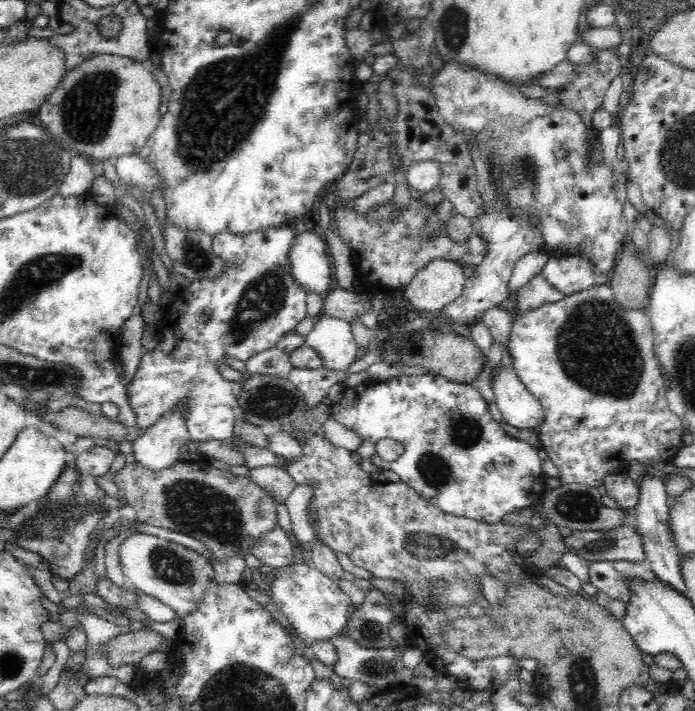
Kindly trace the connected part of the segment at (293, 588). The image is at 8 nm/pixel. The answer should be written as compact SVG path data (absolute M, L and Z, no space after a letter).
M292 564L272 570L274 580L268 585L270 605L276 615L287 625L301 642L311 647L318 641L330 641L332 637L345 633L352 607L348 595L340 585L311 564Z

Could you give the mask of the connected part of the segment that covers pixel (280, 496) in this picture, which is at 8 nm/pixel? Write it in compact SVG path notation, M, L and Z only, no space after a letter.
M270 465L256 468L248 467L248 478L260 486L272 500L285 506L288 502L288 496L292 495L297 486L288 475L287 469Z

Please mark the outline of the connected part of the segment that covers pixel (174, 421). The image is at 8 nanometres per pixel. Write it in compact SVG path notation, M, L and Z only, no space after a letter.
M166 412L134 440L132 455L142 467L161 471L177 462L182 442L186 440L190 440L190 435L184 427L181 412Z

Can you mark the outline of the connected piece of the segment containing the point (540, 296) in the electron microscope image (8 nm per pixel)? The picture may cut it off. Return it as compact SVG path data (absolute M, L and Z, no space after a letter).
M534 276L527 284L516 290L517 310L525 313L545 304L554 304L566 294L554 289L542 276Z

